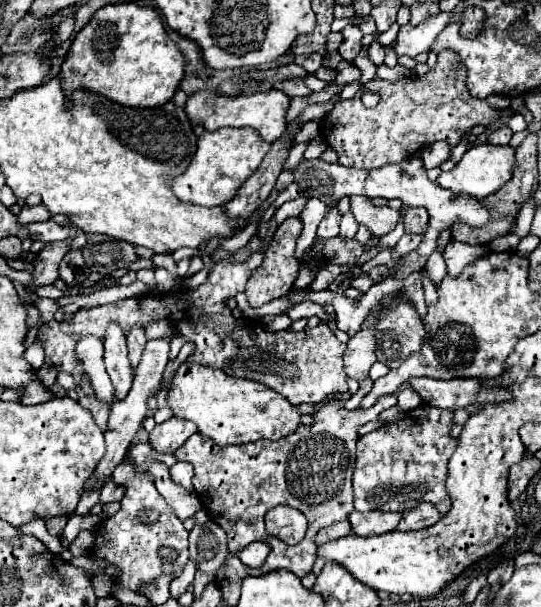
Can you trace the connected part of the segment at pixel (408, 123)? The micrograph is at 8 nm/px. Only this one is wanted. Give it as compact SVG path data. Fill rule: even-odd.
M441 51L437 67L425 77L403 77L395 83L373 79L353 99L341 101L327 115L323 135L331 149L337 151L339 163L347 167L375 169L389 163L399 163L407 155L417 153L419 147L427 147L435 141L445 141L455 147L461 137L475 125L489 127L501 117L501 111L487 101L469 95L465 85L467 69L455 51ZM363 91L375 91L381 95L377 107L369 109L361 103Z

